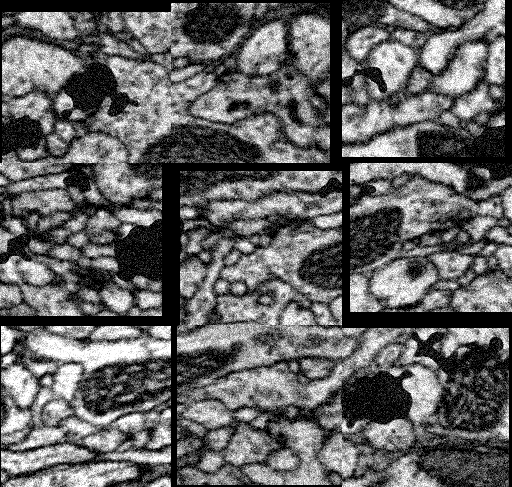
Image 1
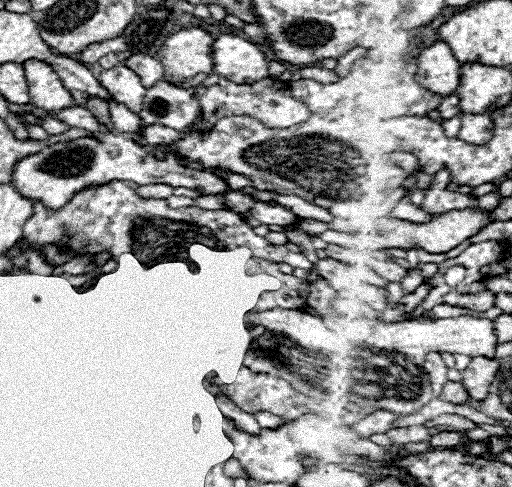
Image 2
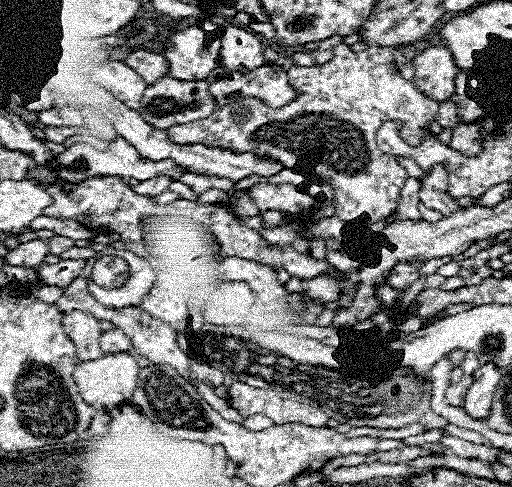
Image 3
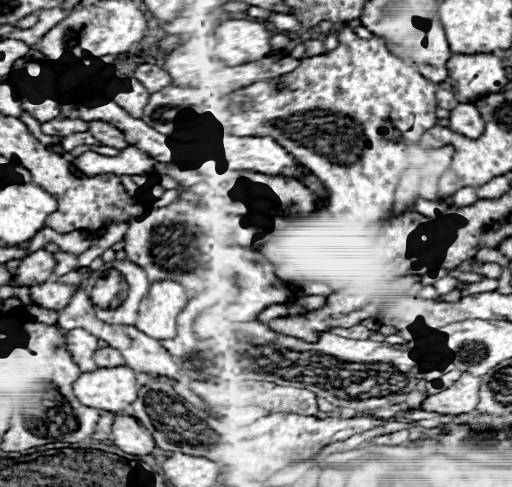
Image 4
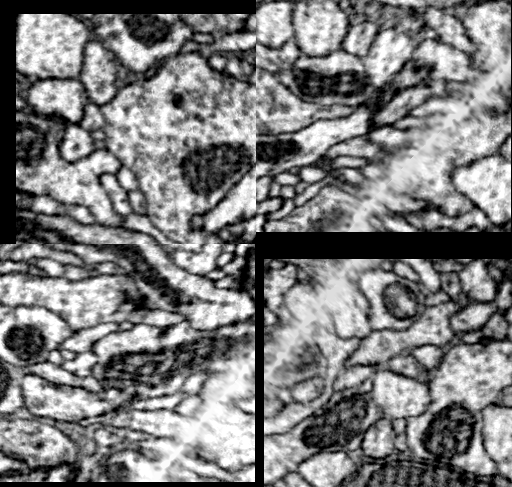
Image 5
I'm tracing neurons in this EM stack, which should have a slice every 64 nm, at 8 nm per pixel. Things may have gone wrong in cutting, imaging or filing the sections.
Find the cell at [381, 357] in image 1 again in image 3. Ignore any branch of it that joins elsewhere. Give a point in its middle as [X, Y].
[114, 341]

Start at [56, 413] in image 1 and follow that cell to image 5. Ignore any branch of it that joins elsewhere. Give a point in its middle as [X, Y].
[58, 375]

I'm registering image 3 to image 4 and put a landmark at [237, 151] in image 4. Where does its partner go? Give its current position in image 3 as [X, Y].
[238, 163]

